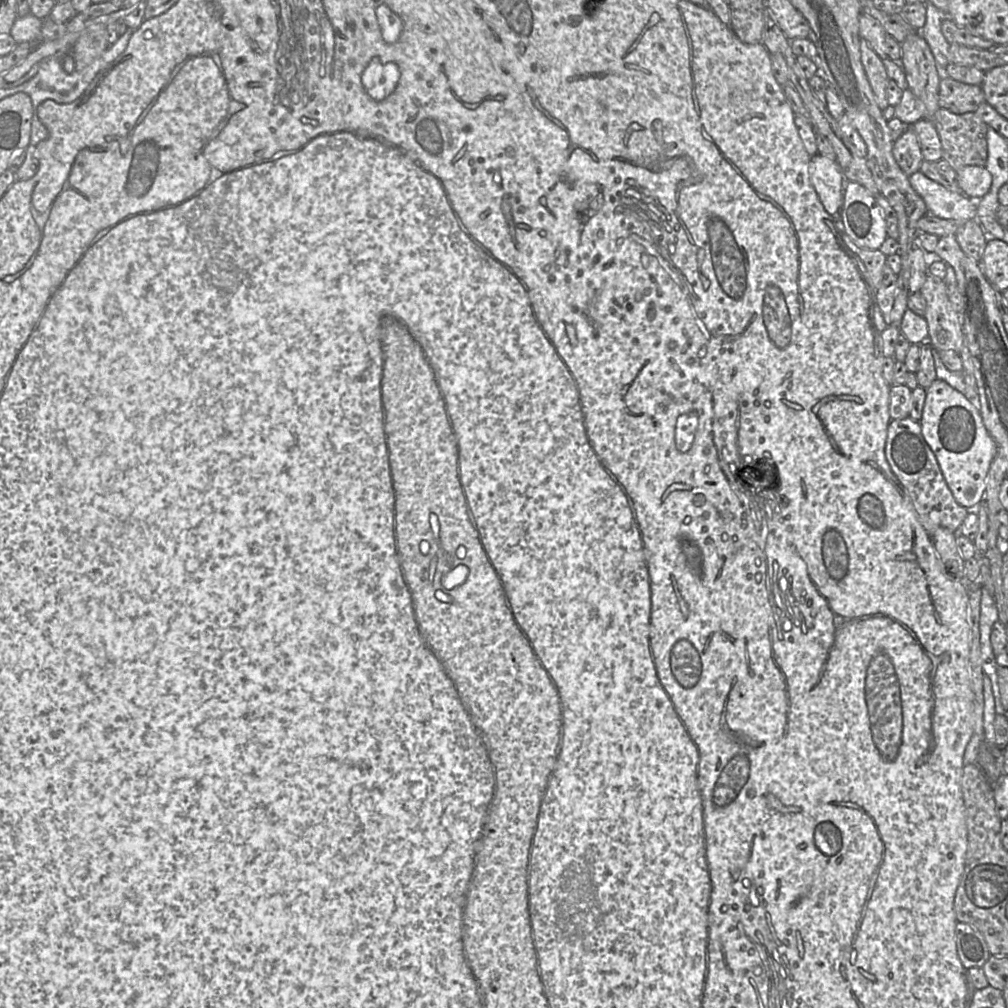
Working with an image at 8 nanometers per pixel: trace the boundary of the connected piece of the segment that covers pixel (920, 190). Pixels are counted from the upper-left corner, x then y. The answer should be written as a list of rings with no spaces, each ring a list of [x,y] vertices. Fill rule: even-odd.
[[[919,171],[909,176],[909,182],[925,202],[927,212],[933,216],[967,221],[977,213],[979,199],[971,199],[961,191],[952,191]]]

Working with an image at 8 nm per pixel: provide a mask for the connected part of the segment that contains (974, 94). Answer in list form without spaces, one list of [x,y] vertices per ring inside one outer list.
[[[943,76],[939,86],[939,106],[955,114],[975,112],[985,103],[984,92],[979,85],[965,84]]]

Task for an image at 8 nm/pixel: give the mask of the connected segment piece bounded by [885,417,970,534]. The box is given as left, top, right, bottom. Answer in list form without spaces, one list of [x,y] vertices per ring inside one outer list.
[[[909,417],[891,420],[887,428],[885,457],[925,532],[929,534],[936,529],[955,532],[970,511],[954,499],[937,459],[922,435],[919,421]]]

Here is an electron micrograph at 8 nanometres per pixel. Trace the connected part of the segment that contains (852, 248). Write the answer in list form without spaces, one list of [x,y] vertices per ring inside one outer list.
[[[841,231],[841,236],[844,240],[844,248],[856,261],[857,269],[864,283],[867,286],[875,284],[872,291],[878,291],[887,256],[879,249],[869,250],[856,246],[844,231]]]

